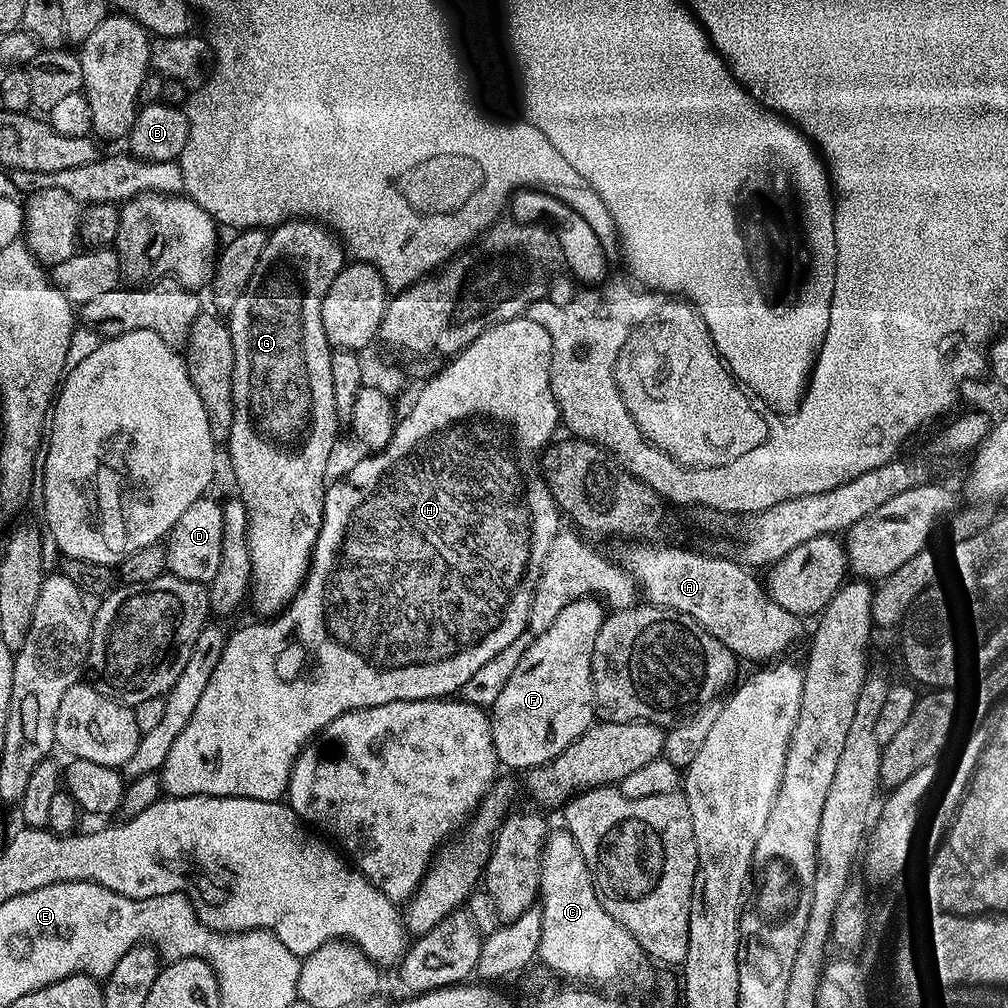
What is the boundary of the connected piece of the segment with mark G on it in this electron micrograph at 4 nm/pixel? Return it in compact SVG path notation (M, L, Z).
M293 218L275 225L268 232L268 241L254 266L254 274L250 274L248 284L242 294L238 294L238 302L227 313L226 323L230 330L230 338L234 346L234 374L232 375L232 425L228 431L228 460L232 463L232 476L236 479L238 498L246 506L248 515L248 554L252 563L250 575L250 600L260 612L276 614L287 605L303 585L308 573L308 565L312 559L312 549L316 546L316 537L320 534L320 517L322 515L322 485L324 467L332 456L332 447L336 444L336 412L338 406L334 402L334 382L330 378L330 358L333 347L328 343L326 330L322 326L322 302L324 291L332 279L344 269L346 249L335 232L323 223L311 218Z

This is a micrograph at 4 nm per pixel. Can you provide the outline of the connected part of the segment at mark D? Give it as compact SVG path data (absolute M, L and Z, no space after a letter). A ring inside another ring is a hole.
M211 495L199 496L182 516L169 529L164 549L164 563L171 575L183 580L197 580L207 585L218 572L218 562L222 556L222 530L224 529L224 506L218 499L211 500Z

